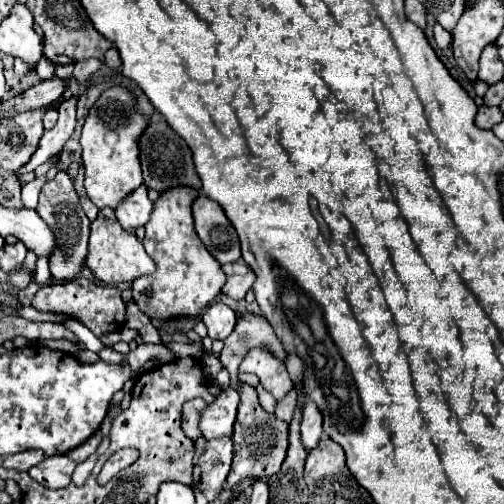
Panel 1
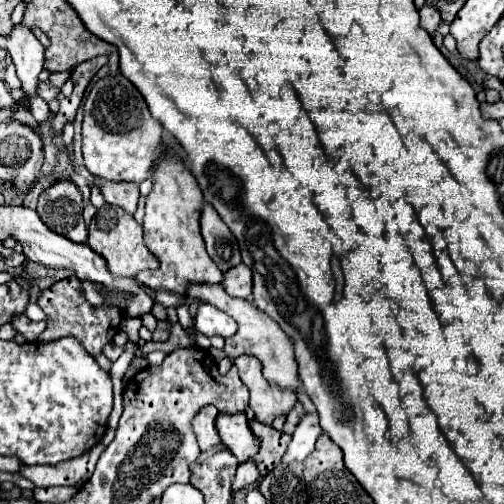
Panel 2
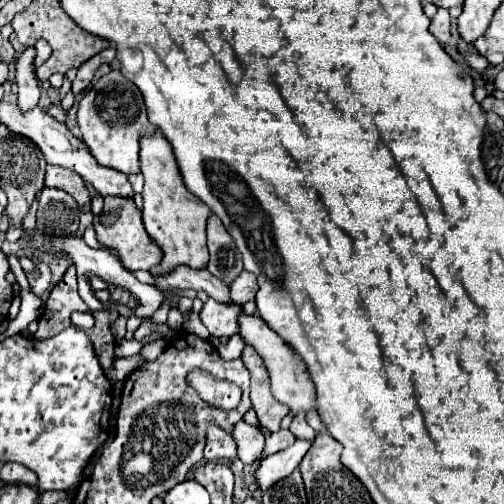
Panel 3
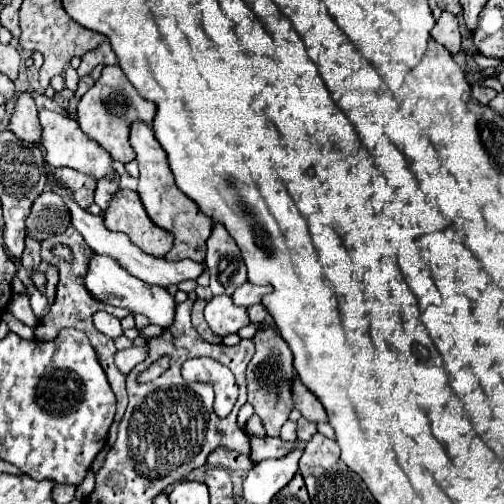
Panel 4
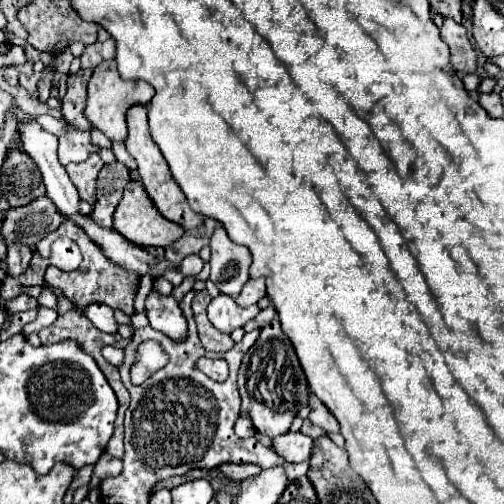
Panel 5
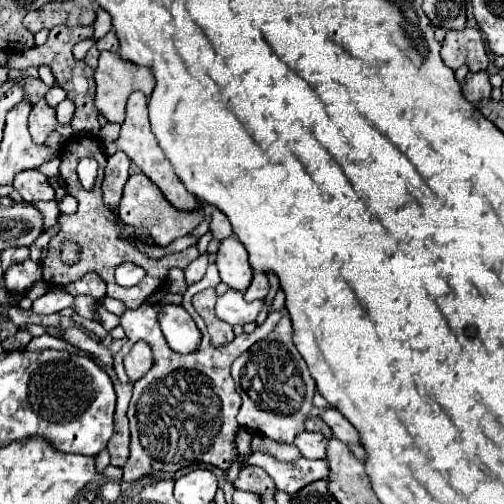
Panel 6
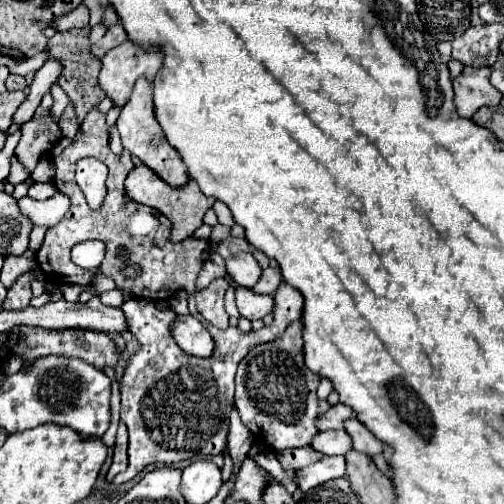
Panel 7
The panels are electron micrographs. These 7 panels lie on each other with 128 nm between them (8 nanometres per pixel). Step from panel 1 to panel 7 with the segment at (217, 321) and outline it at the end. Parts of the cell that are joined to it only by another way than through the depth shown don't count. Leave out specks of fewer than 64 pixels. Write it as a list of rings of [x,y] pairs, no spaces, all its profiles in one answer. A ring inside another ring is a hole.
[[[236,288],[236,306],[240,314],[248,320],[262,320],[268,314],[274,314],[274,298],[266,294],[256,294],[250,288]]]

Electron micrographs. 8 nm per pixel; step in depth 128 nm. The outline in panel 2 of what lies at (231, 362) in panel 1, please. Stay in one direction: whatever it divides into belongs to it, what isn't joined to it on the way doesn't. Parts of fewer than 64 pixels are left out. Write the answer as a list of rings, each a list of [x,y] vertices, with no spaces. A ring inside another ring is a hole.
[[[204,282],[188,284],[188,296],[198,298],[202,302],[208,302],[208,304],[220,308],[222,312],[230,314],[238,322],[238,332],[226,340],[226,346],[222,350],[210,348],[210,354],[214,356],[214,360],[220,360],[222,356],[230,356],[233,364],[236,356],[252,354],[262,362],[264,378],[268,382],[272,382],[272,384],[276,384],[276,386],[280,386],[284,390],[292,390],[294,394],[302,392],[302,380],[300,380],[300,372],[298,372],[298,362],[294,358],[294,342],[272,318],[264,316],[254,304],[250,304],[250,302],[242,300],[242,298],[232,298],[224,290],[222,282],[218,282],[218,284],[204,284]]]

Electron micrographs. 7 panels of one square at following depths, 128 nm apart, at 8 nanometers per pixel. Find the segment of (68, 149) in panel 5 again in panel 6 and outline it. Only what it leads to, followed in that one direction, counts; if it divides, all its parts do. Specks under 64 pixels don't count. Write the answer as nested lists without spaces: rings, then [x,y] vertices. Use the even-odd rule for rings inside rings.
[[[56,156],[50,161],[42,164],[37,170],[43,173],[47,178],[59,175],[60,157]],[[82,158],[78,162],[78,176],[80,176],[80,184],[86,190],[94,190],[94,182],[90,182],[90,168],[92,168],[92,176],[98,174],[98,162],[94,158]]]

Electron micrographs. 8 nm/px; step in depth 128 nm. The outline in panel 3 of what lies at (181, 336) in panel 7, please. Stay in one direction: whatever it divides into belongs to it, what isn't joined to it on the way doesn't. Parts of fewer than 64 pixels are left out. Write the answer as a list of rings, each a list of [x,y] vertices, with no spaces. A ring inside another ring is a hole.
[[[68,238],[68,240],[52,240],[52,244],[46,244],[46,250],[50,252],[58,252],[58,254],[66,254],[78,270],[78,290],[82,300],[88,304],[90,310],[116,310],[116,312],[136,312],[134,316],[140,318],[148,318],[152,316],[162,300],[164,294],[150,284],[142,284],[138,282],[122,264],[120,260],[116,260],[116,256],[112,256],[106,250],[94,250],[90,246],[86,246],[86,242],[82,238]]]

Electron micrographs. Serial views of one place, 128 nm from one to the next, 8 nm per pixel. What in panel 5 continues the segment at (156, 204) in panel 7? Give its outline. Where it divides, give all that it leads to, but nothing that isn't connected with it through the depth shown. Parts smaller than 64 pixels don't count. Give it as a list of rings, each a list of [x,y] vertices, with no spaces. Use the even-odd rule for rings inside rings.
[[[130,180],[126,190],[124,190],[124,196],[114,212],[114,228],[126,236],[130,242],[136,242],[136,244],[142,244],[142,246],[158,246],[158,248],[166,248],[170,246],[174,240],[178,240],[180,234],[184,234],[184,228],[176,222],[170,222],[166,220],[164,216],[160,216],[158,208],[154,206],[152,198],[148,196],[144,184],[140,180]]]

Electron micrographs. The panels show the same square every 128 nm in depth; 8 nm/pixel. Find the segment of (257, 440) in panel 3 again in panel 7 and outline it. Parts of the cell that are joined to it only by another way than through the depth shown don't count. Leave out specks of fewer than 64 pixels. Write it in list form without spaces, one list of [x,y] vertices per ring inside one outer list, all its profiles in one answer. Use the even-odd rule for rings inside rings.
[[[330,430],[330,432],[320,432],[316,440],[312,442],[312,448],[322,452],[322,454],[346,454],[352,450],[352,438],[348,436],[346,430]]]

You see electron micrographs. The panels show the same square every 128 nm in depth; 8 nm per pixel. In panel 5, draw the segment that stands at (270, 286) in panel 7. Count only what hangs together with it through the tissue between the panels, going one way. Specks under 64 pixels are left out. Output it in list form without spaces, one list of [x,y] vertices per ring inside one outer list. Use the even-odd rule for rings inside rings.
[[[256,278],[256,280],[248,280],[246,286],[242,288],[242,292],[238,294],[236,302],[240,306],[250,306],[250,304],[256,304],[260,298],[266,296],[266,284],[262,278]]]

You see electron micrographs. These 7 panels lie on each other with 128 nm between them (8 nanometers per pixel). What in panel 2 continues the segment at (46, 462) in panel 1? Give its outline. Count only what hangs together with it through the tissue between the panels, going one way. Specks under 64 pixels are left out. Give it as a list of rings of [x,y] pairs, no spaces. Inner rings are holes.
[[[104,444],[94,446],[90,452],[76,460],[68,460],[58,466],[20,466],[20,476],[34,482],[34,486],[66,486],[66,484],[80,484],[84,478],[90,478],[94,472],[94,464],[98,462],[98,456],[102,454]]]

